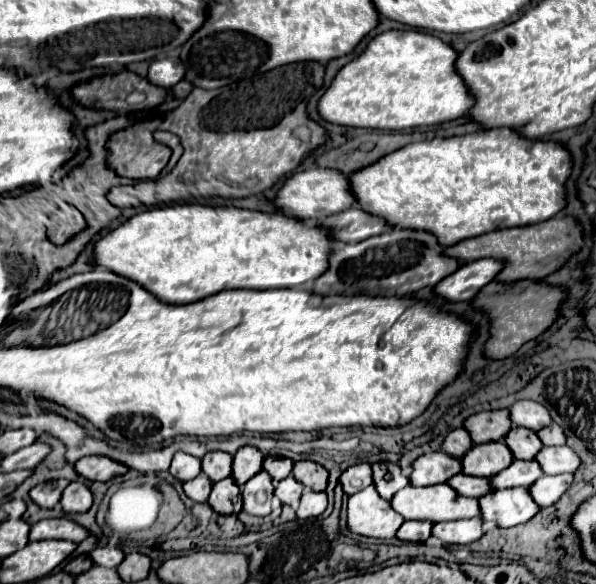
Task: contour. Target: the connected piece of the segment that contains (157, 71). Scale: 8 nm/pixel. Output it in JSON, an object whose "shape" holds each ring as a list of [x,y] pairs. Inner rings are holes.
{"shape":[[[166,57],[166,59],[154,59],[150,63],[148,81],[158,87],[174,87],[178,81],[182,81],[186,75],[186,65],[178,57]]]}

